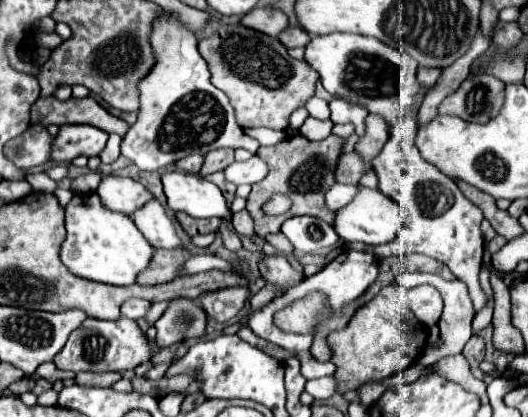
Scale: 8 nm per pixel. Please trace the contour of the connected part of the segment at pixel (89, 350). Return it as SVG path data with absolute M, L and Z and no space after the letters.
M86 318L80 328L76 328L66 346L56 354L54 364L60 370L72 370L72 372L108 372L108 370L132 370L134 366L142 364L148 360L148 342L144 332L134 320L128 318L118 318L114 322L108 320L96 320L96 318Z

